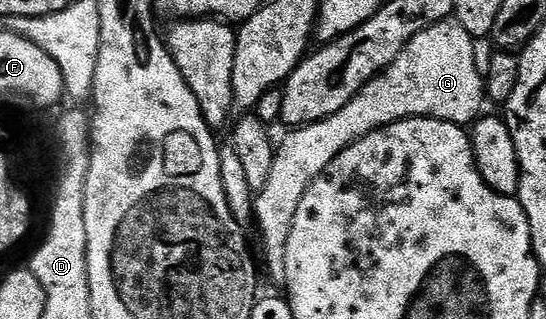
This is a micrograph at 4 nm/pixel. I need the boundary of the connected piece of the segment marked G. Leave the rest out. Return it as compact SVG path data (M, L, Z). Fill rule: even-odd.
M455 18L446 19L440 24L432 24L432 28L425 29L424 32L413 37L384 74L379 74L370 81L340 112L334 113L324 121L289 131L287 133L289 135L277 145L268 183L255 195L254 213L257 225L262 226L262 244L268 272L278 286L286 281L286 244L288 234L291 232L291 222L296 216L300 200L315 179L345 147L380 127L401 122L406 118L442 119L466 128L483 113L482 102L485 103L486 100L485 79L474 54L474 41L471 34L466 32L464 26L460 25Z

